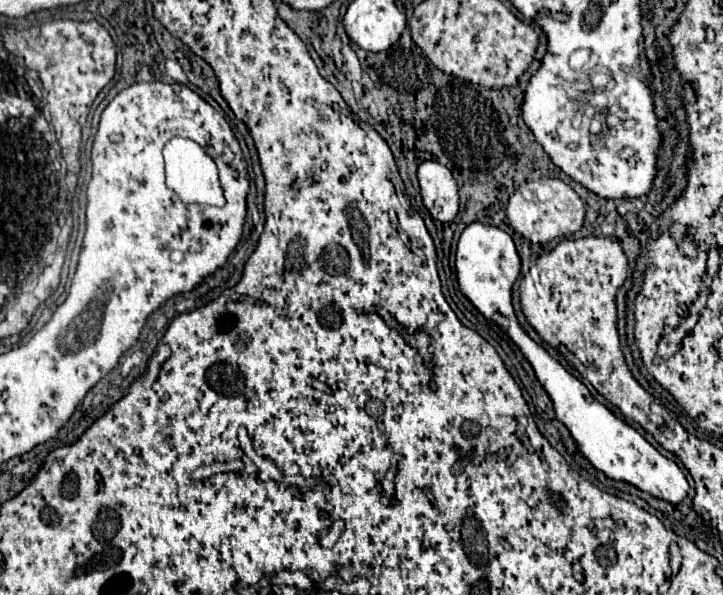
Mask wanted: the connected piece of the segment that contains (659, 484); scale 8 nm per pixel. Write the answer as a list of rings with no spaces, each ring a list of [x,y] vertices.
[[[514,311],[504,315],[509,319],[508,336],[534,367],[538,381],[552,399],[556,419],[568,427],[574,443],[578,445],[580,455],[586,457],[608,479],[626,481],[638,487],[640,491],[650,493],[652,497],[664,499],[668,503],[680,503],[688,493],[688,481],[682,469],[668,457],[660,455],[634,427],[630,427],[628,423],[618,419],[610,409],[598,403],[580,379],[570,375],[554,357],[550,357],[550,353],[542,345],[534,343],[518,325]]]

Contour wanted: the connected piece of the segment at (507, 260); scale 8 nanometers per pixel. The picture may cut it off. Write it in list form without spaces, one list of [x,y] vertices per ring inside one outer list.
[[[472,223],[468,225],[458,241],[456,251],[456,277],[462,293],[472,301],[472,305],[486,317],[502,309],[512,309],[512,285],[520,273],[520,257],[516,253],[512,237],[492,225]]]

